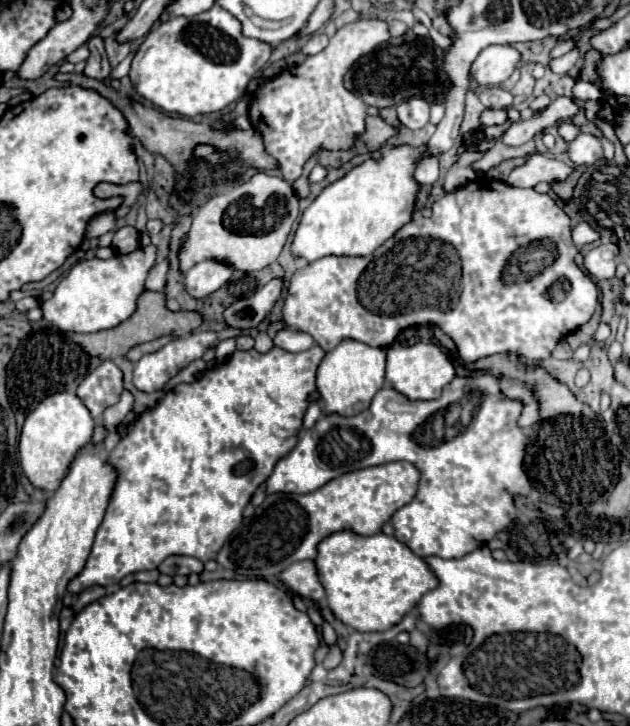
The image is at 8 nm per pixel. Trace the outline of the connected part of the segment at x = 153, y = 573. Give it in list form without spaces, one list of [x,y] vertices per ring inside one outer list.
[[[147,570],[147,572],[135,572],[135,574],[129,574],[125,576],[119,586],[127,586],[131,582],[157,582],[159,578],[159,570]]]

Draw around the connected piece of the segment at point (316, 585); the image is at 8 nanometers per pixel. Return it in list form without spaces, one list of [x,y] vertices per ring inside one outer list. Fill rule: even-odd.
[[[313,560],[293,562],[287,570],[281,572],[279,578],[291,590],[295,590],[303,598],[311,598],[311,600],[317,600],[317,602],[325,598],[325,588],[319,582],[317,568],[315,568],[315,562]]]

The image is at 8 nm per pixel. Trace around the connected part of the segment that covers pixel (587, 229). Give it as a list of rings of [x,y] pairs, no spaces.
[[[581,222],[573,228],[573,242],[577,246],[583,246],[583,244],[591,244],[591,242],[597,242],[599,240],[599,234],[587,224],[587,222]]]

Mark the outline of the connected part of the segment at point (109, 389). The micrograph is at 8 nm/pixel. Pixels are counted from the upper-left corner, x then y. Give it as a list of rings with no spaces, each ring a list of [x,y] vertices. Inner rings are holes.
[[[101,362],[77,388],[77,396],[91,412],[93,420],[99,420],[105,408],[113,406],[123,392],[123,372],[115,362]]]

